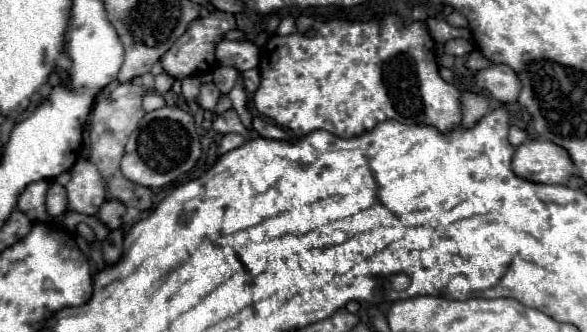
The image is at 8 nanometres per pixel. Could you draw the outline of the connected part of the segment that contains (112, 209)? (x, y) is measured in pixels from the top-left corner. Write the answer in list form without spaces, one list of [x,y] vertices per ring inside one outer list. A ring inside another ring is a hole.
[[[106,201],[106,203],[102,203],[102,207],[100,207],[100,211],[98,211],[96,217],[108,229],[118,229],[120,227],[120,217],[124,215],[124,211],[126,211],[126,207],[122,203],[118,203],[118,201]]]

